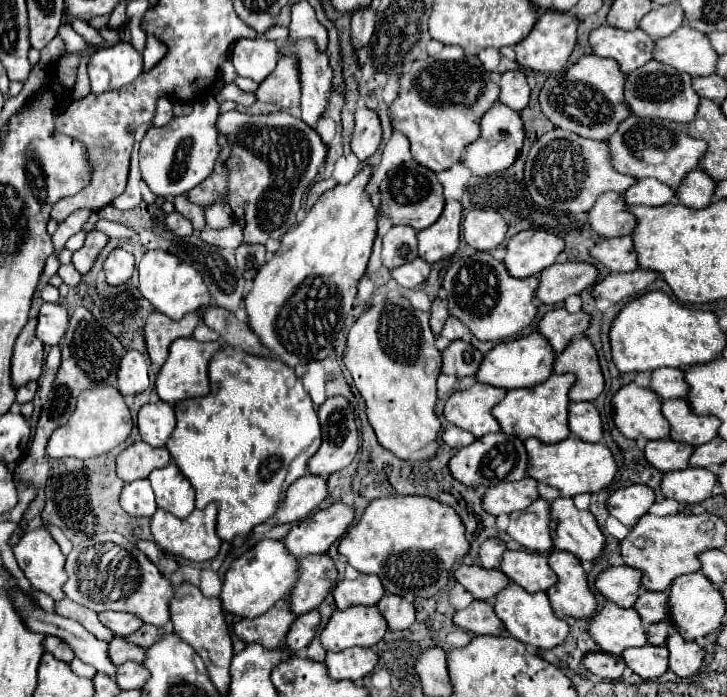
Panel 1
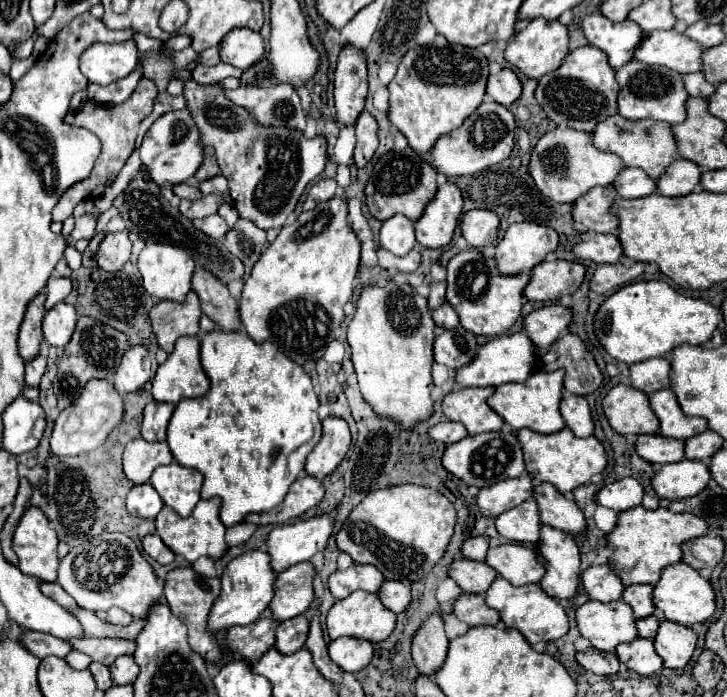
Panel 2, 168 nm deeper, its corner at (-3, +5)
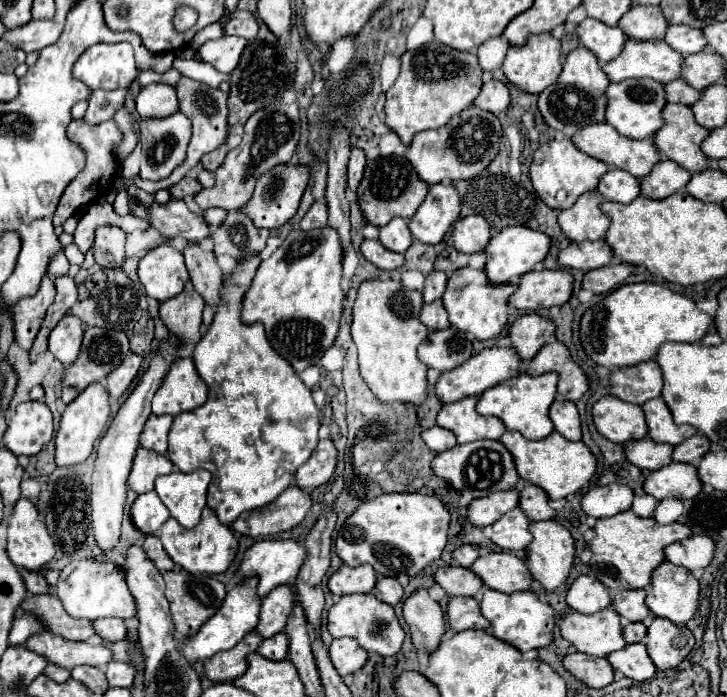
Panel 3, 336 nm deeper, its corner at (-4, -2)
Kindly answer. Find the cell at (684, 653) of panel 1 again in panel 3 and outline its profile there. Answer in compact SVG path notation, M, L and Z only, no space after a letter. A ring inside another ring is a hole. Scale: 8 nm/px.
M654 617L646 631L646 649L658 669L678 667L694 647L690 629L680 627L664 617Z

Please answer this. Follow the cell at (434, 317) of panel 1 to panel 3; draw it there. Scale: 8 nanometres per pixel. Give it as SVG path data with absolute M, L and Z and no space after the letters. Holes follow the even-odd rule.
M432 271L426 275L426 285L422 289L424 301L430 303L432 299L440 299L444 295L444 287L446 287L446 273L444 271Z

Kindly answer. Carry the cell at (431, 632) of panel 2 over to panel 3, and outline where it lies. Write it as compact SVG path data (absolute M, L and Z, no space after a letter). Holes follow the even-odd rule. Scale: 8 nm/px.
M418 589L404 599L404 619L416 647L426 647L430 653L440 645L440 637L444 633L444 615L440 605L430 599L426 589Z

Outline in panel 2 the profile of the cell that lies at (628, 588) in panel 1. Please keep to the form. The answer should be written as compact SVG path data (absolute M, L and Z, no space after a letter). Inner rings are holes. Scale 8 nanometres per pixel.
M611 564L591 566L589 570L583 572L581 582L589 598L599 600L599 602L615 602L621 598L625 590L625 584L621 582L621 578L617 576Z

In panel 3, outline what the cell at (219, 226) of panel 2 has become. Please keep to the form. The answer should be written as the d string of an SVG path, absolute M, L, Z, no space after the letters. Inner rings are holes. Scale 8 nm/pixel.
M170 199L168 203L152 203L148 207L148 217L152 227L156 227L164 237L184 237L192 243L200 243L210 235L210 227L202 215L192 213L184 201Z

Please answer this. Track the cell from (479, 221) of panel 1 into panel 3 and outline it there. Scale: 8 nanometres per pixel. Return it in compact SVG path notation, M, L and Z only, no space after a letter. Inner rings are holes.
M468 215L464 219L454 221L450 239L460 253L478 253L488 245L490 225L482 215Z

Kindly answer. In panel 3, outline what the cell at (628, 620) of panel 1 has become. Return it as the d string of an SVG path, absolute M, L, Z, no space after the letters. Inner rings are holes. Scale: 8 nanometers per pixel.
M610 607L592 615L568 613L560 625L560 633L576 651L594 657L606 657L624 647L620 617Z

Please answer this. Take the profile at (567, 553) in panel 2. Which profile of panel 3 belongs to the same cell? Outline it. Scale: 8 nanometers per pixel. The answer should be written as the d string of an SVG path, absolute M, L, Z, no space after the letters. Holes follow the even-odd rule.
M548 519L548 521L532 521L530 523L530 533L532 533L532 541L526 547L526 567L530 571L530 575L544 585L544 589L554 591L560 585L566 583L566 577L570 573L572 561L574 561L574 539L570 535L570 531L560 525L556 519Z

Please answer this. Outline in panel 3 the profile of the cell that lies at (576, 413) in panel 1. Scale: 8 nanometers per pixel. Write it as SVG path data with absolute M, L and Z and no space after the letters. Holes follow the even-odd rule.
M556 397L554 403L550 405L550 419L554 423L554 429L562 433L570 441L580 441L582 431L580 431L580 415L578 409L572 401Z

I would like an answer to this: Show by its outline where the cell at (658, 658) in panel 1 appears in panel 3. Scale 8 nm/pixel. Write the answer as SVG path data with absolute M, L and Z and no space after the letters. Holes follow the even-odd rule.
M644 643L626 645L624 649L614 651L612 655L608 655L608 661L614 671L620 671L624 677L630 677L634 681L648 681L656 673L656 667L648 657Z

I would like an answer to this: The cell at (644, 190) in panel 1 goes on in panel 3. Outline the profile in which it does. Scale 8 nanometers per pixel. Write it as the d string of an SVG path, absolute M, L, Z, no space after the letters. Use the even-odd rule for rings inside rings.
M610 169L600 177L598 183L598 193L606 201L616 201L616 203L630 203L640 195L640 181L634 175L628 175L626 171L620 169Z

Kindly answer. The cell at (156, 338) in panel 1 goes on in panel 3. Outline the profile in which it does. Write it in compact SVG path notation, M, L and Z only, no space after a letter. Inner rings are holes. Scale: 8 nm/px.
M192 283L184 285L184 291L160 305L160 317L164 325L180 339L180 343L198 343L202 325L204 299L194 291Z

